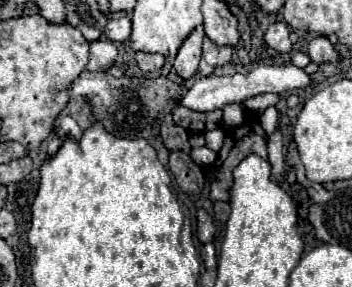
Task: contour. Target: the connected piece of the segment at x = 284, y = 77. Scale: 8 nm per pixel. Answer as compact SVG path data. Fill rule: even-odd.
M265 64L265 66L257 66L247 76L245 74L233 74L233 76L211 74L207 78L199 78L175 102L183 104L191 110L197 110L197 112L209 112L209 110L215 110L215 108L223 108L227 104L243 104L247 98L255 98L255 96L267 94L267 92L287 94L287 92L293 92L293 90L301 90L307 84L311 84L311 76L303 68L297 68L293 64L285 64L285 66L267 66Z

